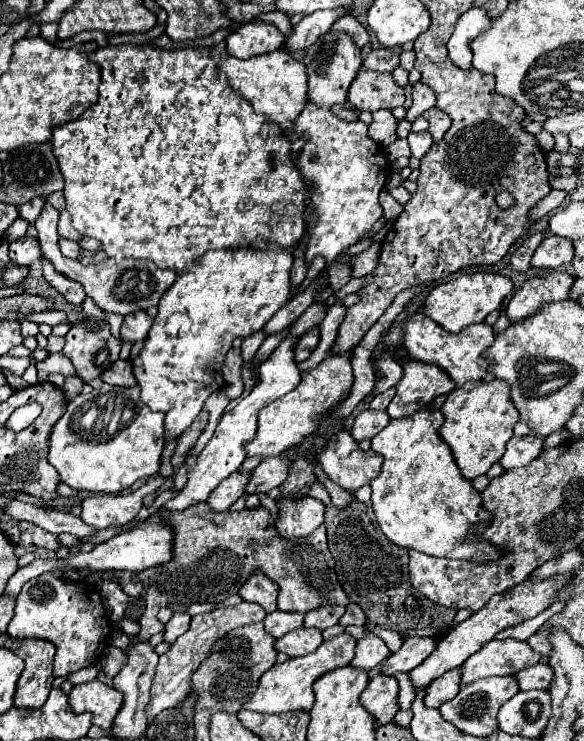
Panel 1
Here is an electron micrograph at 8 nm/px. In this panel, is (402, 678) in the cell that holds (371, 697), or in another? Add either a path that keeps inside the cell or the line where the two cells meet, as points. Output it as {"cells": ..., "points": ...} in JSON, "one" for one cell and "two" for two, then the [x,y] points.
{"cells":"two","points":[[393,676],[396,679],[396,681],[398,681],[399,684],[398,705],[400,706],[400,709]]}

